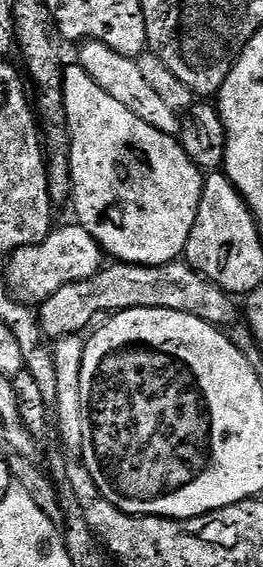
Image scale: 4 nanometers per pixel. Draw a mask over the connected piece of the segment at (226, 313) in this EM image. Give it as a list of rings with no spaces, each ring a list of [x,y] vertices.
[[[182,259],[170,260],[168,264],[161,266],[141,266],[122,262],[115,262],[112,265],[112,268],[110,266],[100,268],[93,278],[61,286],[61,290],[57,290],[53,298],[38,305],[41,330],[48,340],[54,342],[66,336],[78,336],[86,333],[87,327],[90,329],[96,321],[108,314],[138,308],[177,310],[181,314],[193,314],[216,326],[231,326],[238,321],[235,320],[238,316],[240,319],[241,308],[240,305],[239,308],[235,305],[238,304],[236,297],[221,290],[201,274],[197,274],[197,270],[193,270]]]

